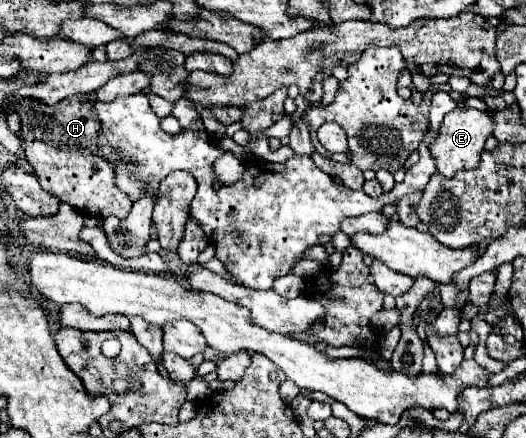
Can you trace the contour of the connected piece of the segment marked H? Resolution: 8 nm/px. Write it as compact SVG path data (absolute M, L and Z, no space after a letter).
M79 98L61 100L55 106L45 106L37 100L23 100L17 110L21 116L25 156L43 190L59 196L87 216L125 218L129 214L131 202L113 184L113 168L95 154L99 120L93 104L79 102Z

